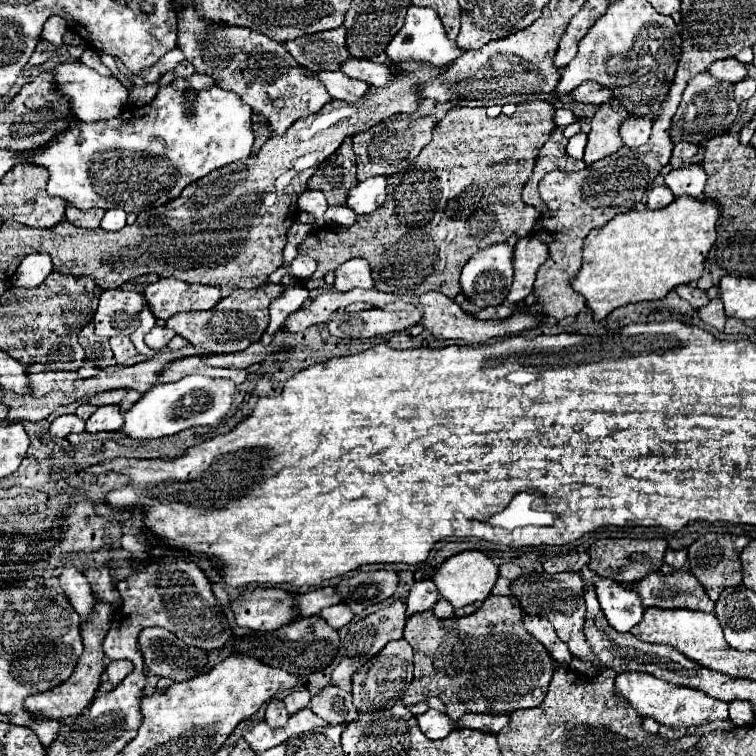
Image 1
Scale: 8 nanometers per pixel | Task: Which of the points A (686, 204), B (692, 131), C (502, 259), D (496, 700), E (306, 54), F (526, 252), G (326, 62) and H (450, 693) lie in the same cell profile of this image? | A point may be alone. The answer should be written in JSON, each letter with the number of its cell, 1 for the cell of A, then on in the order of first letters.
{"A":1,"B":2,"C":3,"D":4,"E":5,"F":6,"G":5,"H":4}

